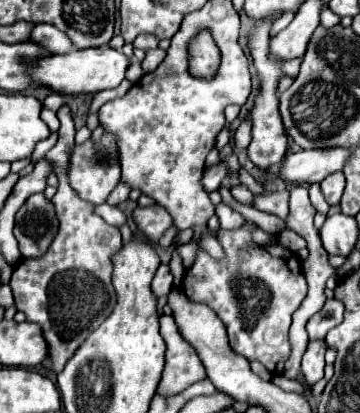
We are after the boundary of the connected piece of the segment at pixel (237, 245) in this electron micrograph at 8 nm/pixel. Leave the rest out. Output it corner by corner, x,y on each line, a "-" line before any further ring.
246,221
238,229
220,229
216,239
224,249
224,257
214,259
200,247
192,265
184,273
182,289
192,301
202,301
214,309
224,323
230,347
236,353
246,359
258,359
270,373
278,373
278,363
284,363
290,355
288,329
292,313
300,307
308,289
298,257
292,257
292,253
278,241
278,235
270,235
268,243
256,243
252,239
256,227
256,223

